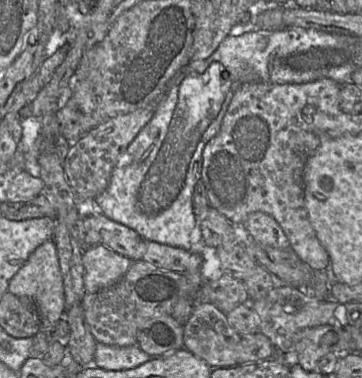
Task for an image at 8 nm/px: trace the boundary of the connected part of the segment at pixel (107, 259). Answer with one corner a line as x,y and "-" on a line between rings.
96,244
82,253
86,293
96,293
118,282
133,262
103,244

